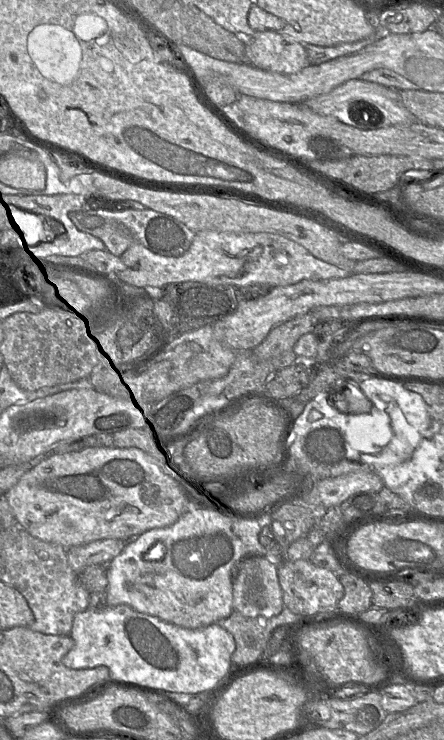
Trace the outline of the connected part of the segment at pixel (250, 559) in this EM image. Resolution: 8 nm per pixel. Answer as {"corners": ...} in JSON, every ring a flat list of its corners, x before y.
{"corners":[[248,556,233,582,233,612,245,617,278,615,284,607,277,563,265,556]]}

